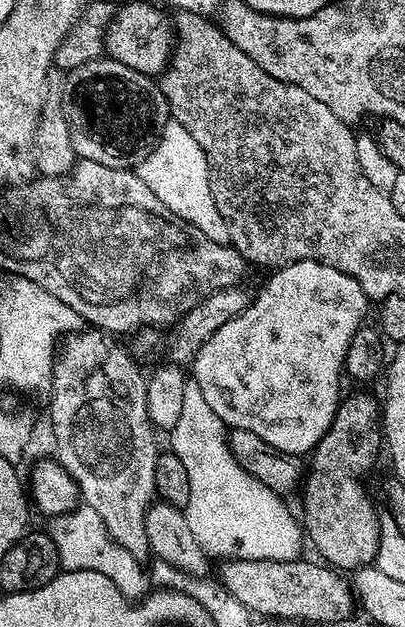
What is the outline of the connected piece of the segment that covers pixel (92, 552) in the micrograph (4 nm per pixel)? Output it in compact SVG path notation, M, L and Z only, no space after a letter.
M83 504L77 505L70 514L61 514L49 525L51 526L48 527L48 533L58 548L60 564L64 570L101 572L102 576L114 583L118 592L131 602L139 601L147 593L149 586L140 566L141 561L113 541L101 516L94 508Z

